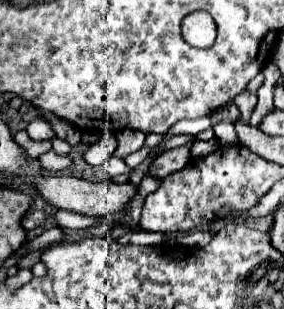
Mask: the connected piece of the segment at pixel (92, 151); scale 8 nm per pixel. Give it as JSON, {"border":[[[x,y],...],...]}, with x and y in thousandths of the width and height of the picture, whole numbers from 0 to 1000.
{"border":[[[366,434],[338,466],[324,466],[324,472],[303,485],[296,511],[303,511],[303,524],[324,531],[324,537],[352,537],[352,531],[373,524],[387,505],[401,505],[401,492],[408,492],[408,447],[401,447],[394,434]]]}

